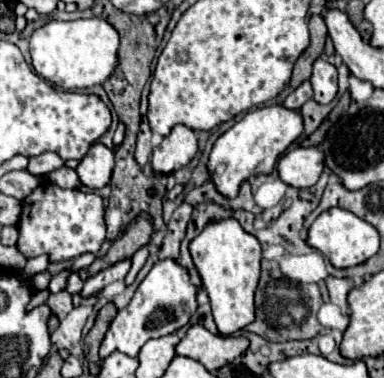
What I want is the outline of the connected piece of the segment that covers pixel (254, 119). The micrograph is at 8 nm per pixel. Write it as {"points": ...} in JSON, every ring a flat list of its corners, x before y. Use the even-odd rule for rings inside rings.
{"points":[[265,106,255,112,247,112,243,120,233,124,223,136,219,136,211,148,207,170,217,192,225,198,237,198,239,188,245,180,259,174,271,174,279,156,289,148,293,140,303,132,303,120,299,112,283,106]]}

